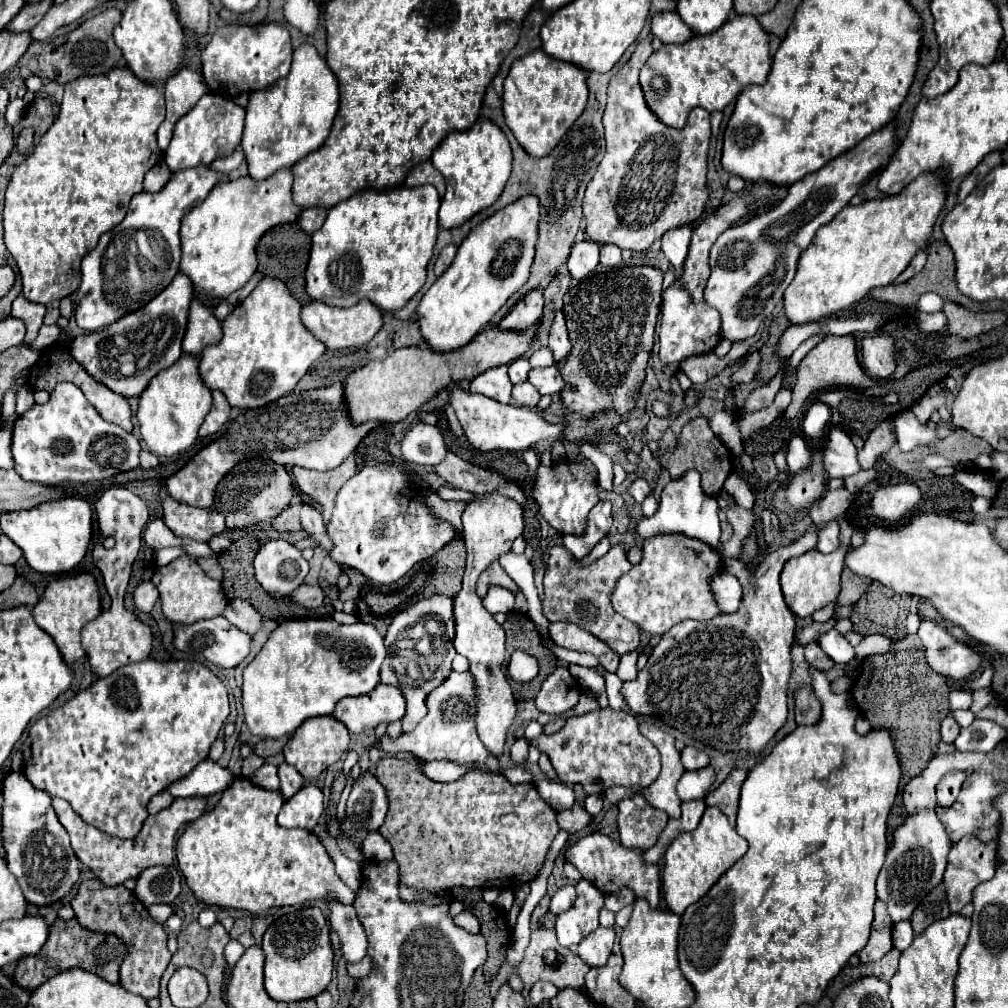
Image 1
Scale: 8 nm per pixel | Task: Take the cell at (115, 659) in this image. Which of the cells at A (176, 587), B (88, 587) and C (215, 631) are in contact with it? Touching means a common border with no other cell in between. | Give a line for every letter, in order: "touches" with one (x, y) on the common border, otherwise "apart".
A: apart
B: touches (81, 631)
C: apart

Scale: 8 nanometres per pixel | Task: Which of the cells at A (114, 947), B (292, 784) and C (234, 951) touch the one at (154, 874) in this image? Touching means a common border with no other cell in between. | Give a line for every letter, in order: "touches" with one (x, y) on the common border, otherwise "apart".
A: apart
B: apart
C: apart

